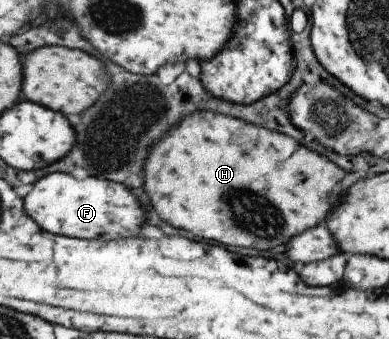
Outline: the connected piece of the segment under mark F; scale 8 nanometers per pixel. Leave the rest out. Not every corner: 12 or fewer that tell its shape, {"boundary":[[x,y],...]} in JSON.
{"boundary":[[49,173],[22,198],[44,231],[138,235],[144,213],[120,183]]}

